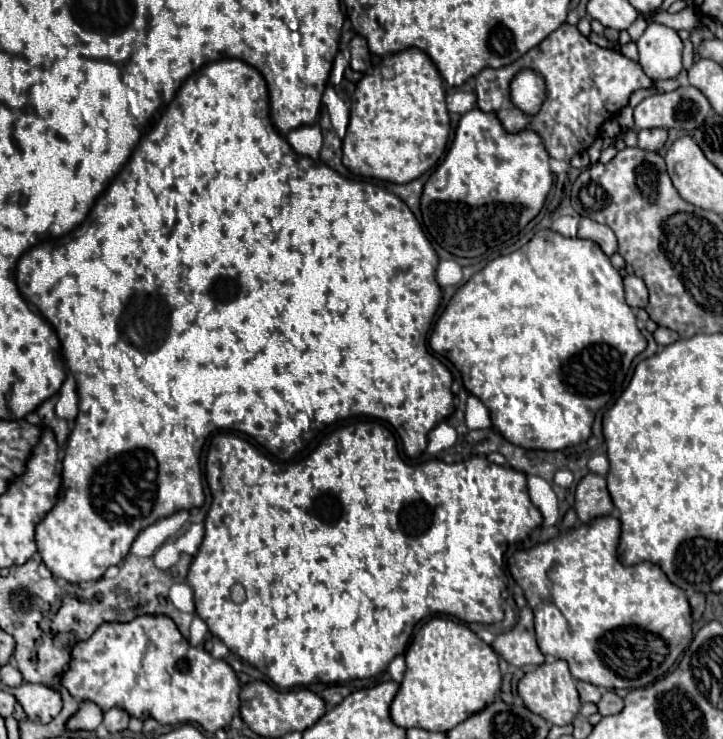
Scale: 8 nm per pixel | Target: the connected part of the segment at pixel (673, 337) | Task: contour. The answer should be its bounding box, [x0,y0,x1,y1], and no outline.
[654,327,680,347]

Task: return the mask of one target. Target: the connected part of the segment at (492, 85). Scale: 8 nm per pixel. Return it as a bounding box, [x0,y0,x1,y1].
[476,23,652,163]

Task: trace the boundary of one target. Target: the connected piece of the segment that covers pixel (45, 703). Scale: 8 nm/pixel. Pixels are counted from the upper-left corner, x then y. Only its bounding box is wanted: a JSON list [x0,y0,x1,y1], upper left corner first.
[10,683,62,723]

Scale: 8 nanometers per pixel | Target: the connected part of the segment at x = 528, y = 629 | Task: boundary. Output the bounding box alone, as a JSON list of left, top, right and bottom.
[492,607,544,667]

